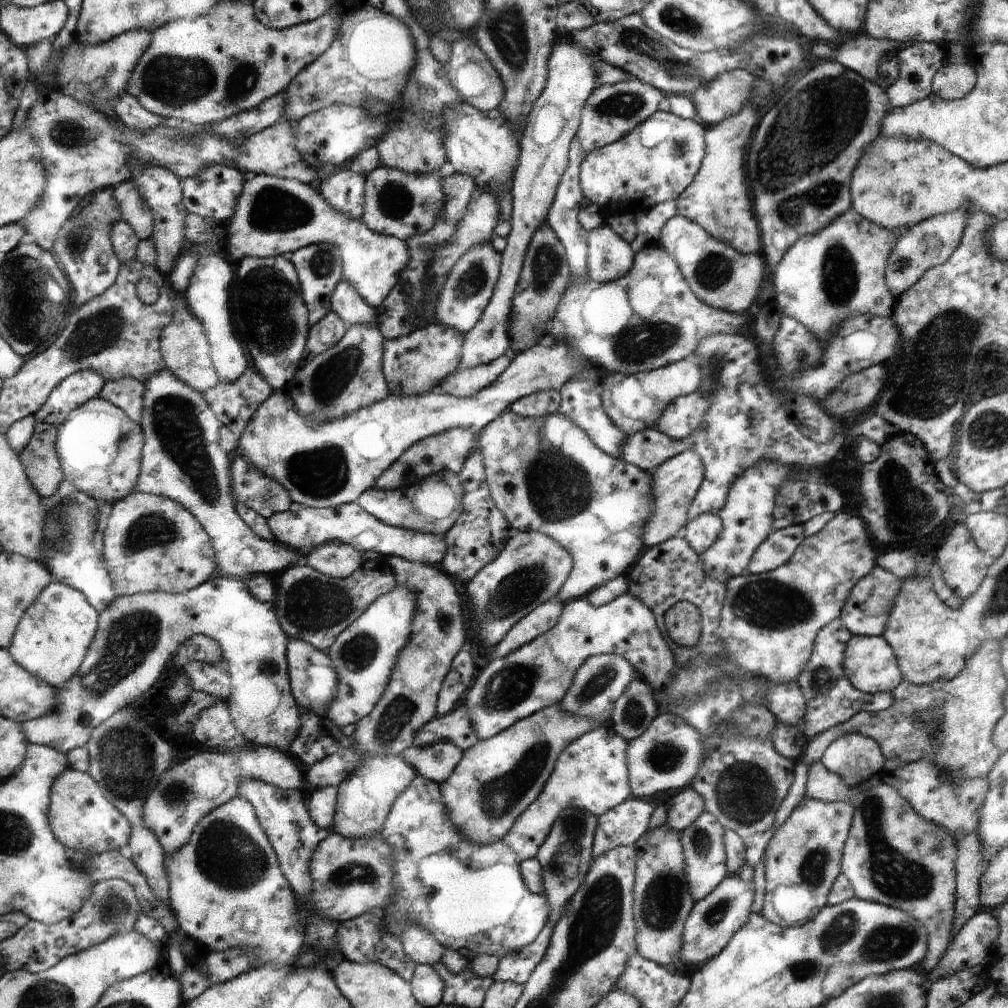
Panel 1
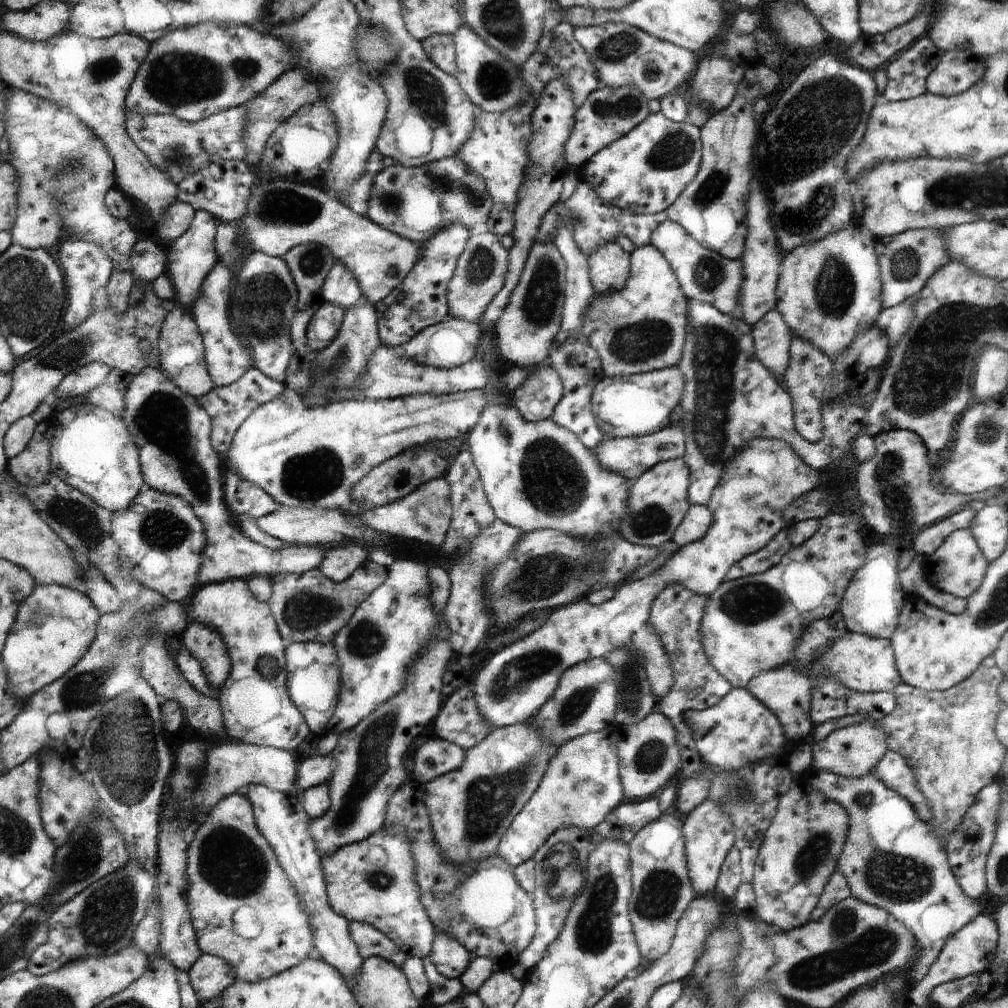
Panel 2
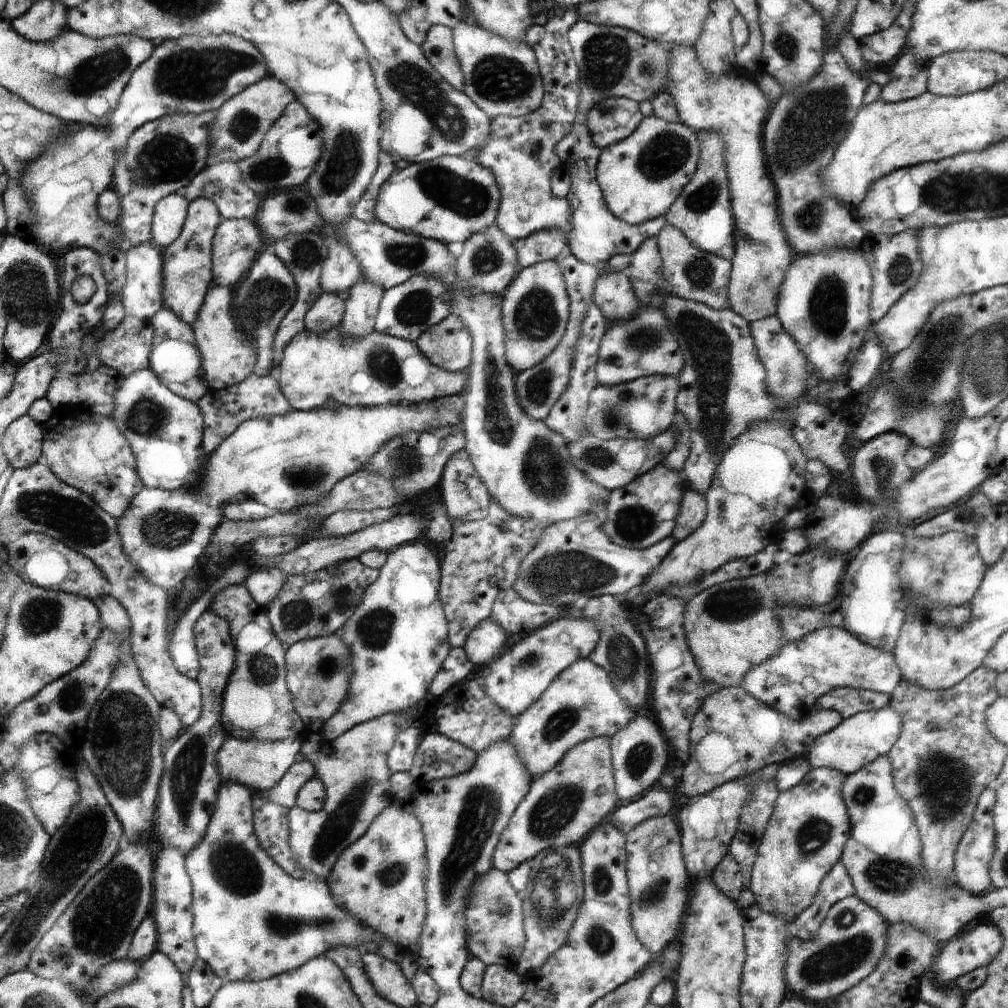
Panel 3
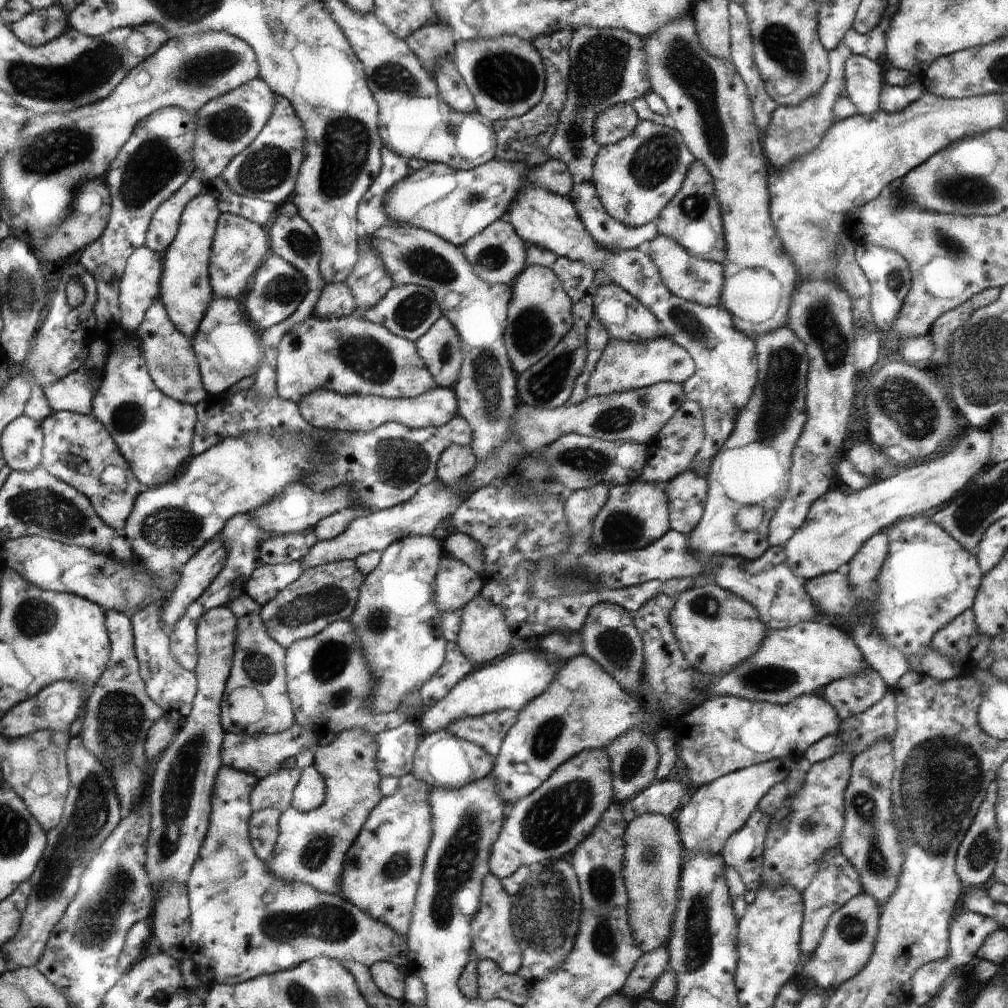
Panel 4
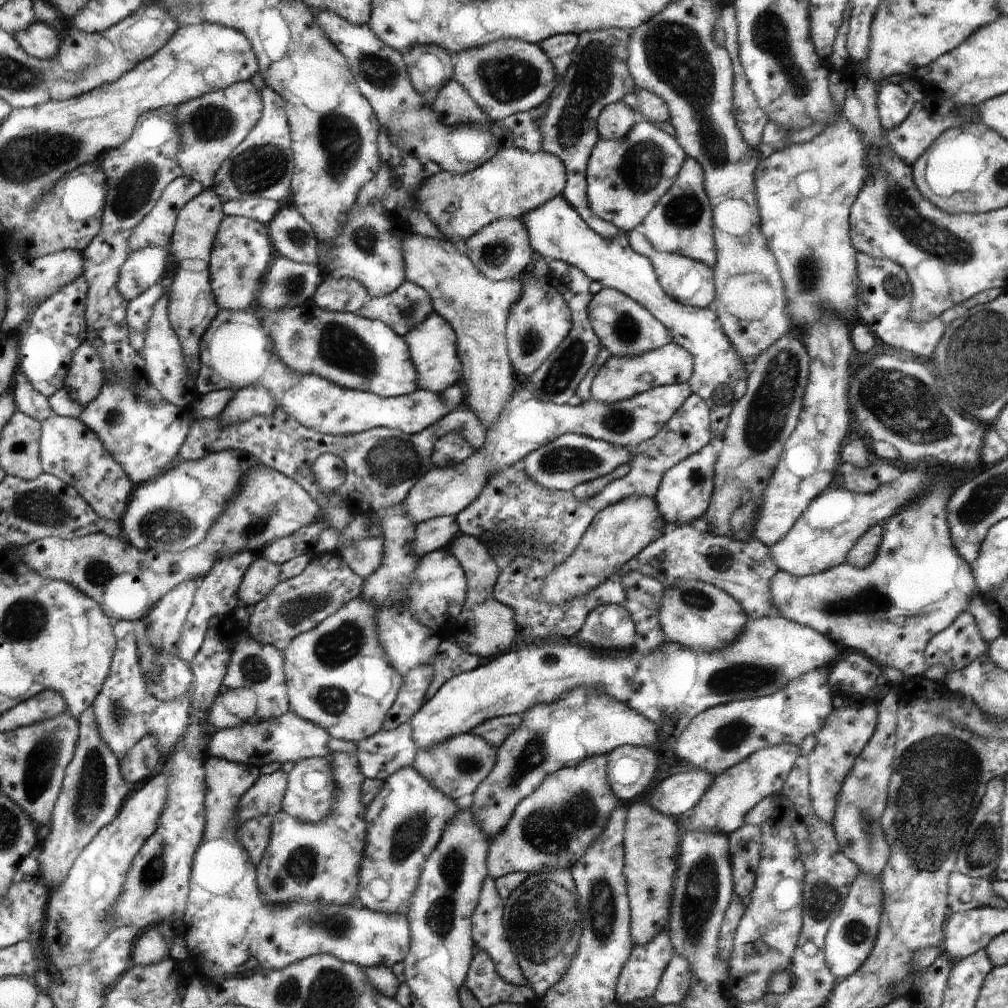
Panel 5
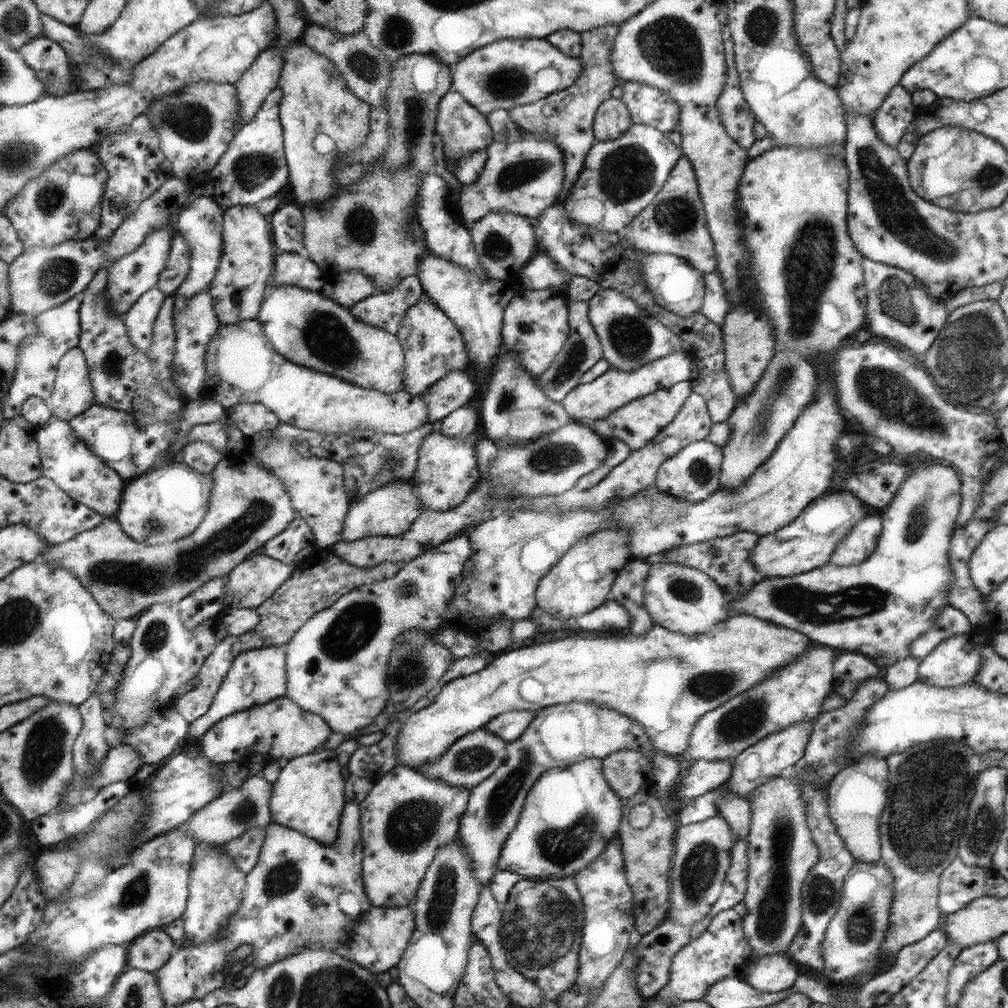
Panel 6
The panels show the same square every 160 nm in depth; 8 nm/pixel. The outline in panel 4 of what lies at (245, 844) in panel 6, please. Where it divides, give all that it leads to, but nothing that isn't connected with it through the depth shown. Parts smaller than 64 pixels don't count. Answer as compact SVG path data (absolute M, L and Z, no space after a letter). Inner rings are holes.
M265 808L255 811L250 820L251 845L258 858L265 863L274 857L274 850L279 838L279 818L281 812Z

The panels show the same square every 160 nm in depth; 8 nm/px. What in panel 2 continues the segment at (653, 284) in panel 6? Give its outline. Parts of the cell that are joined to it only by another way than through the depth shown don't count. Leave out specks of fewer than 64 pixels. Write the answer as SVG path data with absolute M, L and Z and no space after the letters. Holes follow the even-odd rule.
M667 220L651 234L651 244L671 264L679 286L687 299L693 299L714 306L728 315L739 314L739 293L743 283L743 263L728 259L693 239L678 223Z

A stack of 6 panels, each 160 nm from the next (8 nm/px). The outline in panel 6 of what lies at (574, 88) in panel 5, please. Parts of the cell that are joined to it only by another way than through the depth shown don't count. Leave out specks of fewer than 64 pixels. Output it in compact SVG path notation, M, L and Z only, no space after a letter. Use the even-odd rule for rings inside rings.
M604 25L598 29L581 32L581 53L584 70L575 84L568 89L556 91L548 98L527 104L518 105L508 111L511 119L522 130L539 135L540 139L547 139L554 143L563 154L563 164L566 167L562 189L558 194L558 202L565 203L571 197L575 182L586 164L587 154L596 144L594 133L595 114L599 106L610 97L610 90L619 84L611 65L611 52L619 34L618 25Z

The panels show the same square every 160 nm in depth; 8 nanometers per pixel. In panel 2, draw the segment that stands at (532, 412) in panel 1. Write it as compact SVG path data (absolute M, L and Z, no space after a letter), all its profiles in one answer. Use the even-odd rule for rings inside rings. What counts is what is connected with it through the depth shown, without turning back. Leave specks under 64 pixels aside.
M551 365L528 374L527 382L514 390L513 406L528 422L540 423L550 419L563 396L562 378Z

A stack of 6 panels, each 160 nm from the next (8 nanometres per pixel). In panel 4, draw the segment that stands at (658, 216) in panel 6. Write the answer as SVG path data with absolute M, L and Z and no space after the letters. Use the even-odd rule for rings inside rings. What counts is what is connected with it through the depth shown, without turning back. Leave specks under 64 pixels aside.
M693 162L680 190L655 221L659 234L673 238L691 255L723 263L727 258L727 241L723 231L722 207L715 193L715 178L703 162Z

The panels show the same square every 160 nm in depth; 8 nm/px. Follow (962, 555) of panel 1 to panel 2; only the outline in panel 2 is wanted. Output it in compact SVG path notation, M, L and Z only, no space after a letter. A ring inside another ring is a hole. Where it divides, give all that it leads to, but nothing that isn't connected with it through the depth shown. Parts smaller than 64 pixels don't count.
M959 529L952 533L930 557L927 558L929 581L938 589L962 599L968 599L979 590L987 575L990 564L969 529Z

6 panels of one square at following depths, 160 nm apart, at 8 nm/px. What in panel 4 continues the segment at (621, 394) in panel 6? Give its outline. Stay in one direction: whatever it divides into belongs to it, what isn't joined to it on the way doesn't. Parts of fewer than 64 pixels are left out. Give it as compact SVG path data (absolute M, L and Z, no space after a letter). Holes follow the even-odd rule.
M668 336L651 338L647 341L611 338L590 375L586 392L588 397L609 395L638 387L647 387L660 381L672 381L682 385L694 374L694 371L695 364L688 351L672 342Z

